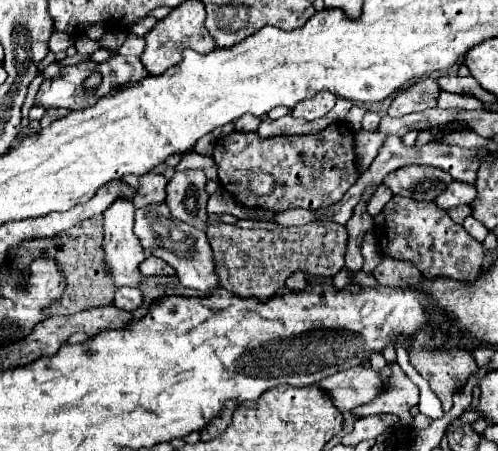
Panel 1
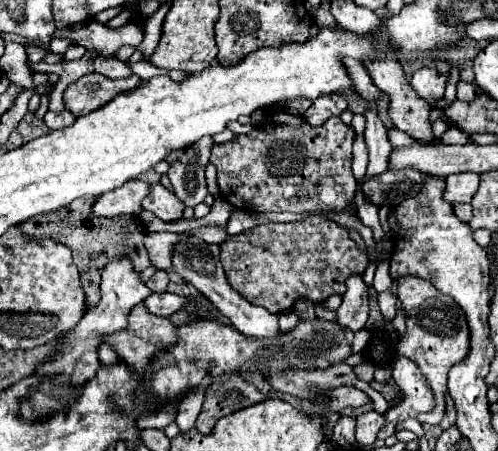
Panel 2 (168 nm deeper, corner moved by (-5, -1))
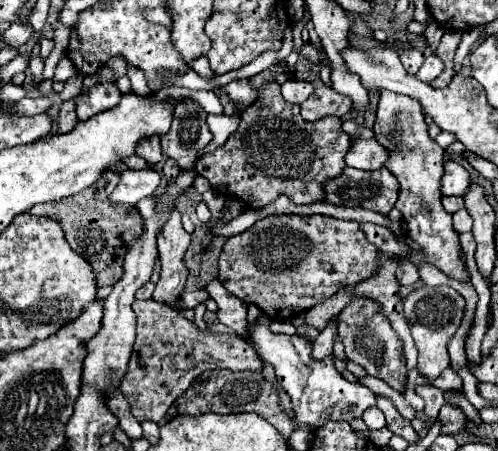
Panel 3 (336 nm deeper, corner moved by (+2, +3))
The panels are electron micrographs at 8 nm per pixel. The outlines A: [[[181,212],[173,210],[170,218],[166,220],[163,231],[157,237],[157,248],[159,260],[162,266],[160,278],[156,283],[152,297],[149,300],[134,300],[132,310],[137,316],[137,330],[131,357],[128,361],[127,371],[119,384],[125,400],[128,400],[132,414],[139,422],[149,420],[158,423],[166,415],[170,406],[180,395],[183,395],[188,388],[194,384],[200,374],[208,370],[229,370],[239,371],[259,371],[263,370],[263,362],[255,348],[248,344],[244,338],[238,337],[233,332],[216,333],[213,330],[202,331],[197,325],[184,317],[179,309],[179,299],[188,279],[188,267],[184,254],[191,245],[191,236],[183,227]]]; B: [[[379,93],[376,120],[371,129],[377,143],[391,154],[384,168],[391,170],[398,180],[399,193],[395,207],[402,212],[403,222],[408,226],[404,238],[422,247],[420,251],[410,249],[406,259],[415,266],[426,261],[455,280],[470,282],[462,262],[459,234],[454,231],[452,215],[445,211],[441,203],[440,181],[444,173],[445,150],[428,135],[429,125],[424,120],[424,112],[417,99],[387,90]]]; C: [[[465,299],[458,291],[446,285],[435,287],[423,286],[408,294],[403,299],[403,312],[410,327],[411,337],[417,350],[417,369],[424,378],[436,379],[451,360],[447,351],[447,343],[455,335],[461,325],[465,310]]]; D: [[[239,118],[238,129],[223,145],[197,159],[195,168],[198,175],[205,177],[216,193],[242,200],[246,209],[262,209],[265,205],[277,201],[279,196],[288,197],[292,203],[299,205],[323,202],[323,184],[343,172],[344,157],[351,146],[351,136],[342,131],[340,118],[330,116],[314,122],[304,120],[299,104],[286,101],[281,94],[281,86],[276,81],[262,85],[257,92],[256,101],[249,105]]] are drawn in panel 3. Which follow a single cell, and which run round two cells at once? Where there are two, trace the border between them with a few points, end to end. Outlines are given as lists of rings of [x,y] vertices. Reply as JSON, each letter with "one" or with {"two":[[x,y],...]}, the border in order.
{"A":{"two":[[151,299],[165,304],[178,309]]},"B":"one","C":"one","D":"one"}

